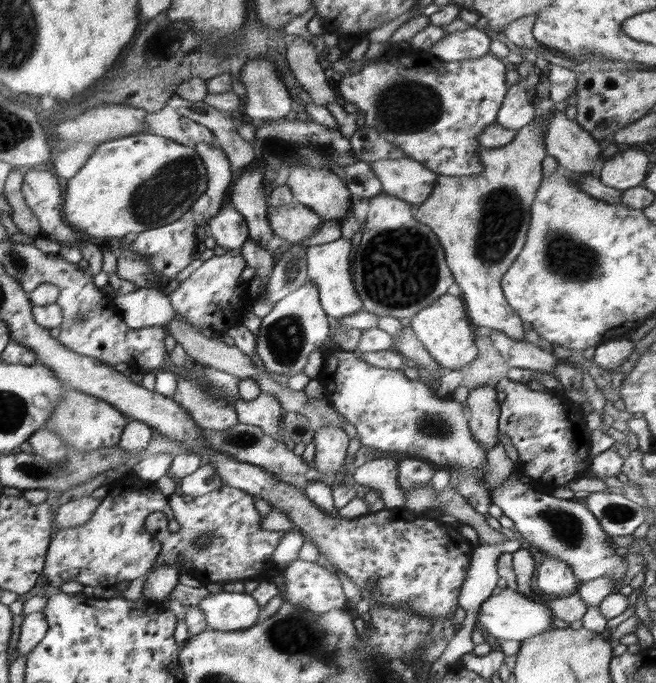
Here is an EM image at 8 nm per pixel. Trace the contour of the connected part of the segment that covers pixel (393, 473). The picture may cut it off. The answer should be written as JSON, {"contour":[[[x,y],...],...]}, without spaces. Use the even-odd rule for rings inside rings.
{"contour":[[[390,454],[388,458],[372,459],[351,471],[350,478],[359,485],[371,487],[382,494],[384,508],[405,506],[406,498],[398,483],[398,462],[403,454]]]}

